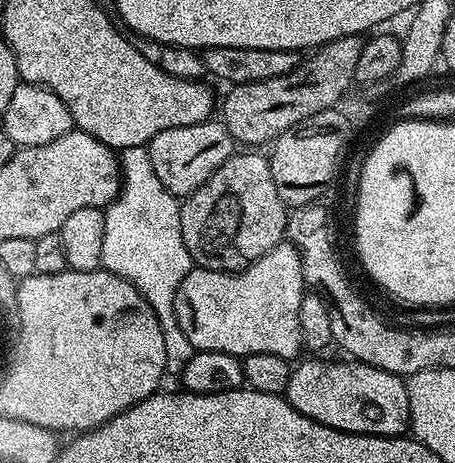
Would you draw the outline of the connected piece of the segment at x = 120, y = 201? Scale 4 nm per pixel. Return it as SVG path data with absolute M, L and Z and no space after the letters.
M145 146L121 148L118 195L105 208L105 213L102 267L127 279L141 291L144 301L148 301L164 333L166 375L177 376L180 371L180 332L174 306L180 281L188 277L192 260L180 229L179 200L168 189L164 189L160 177L156 177L156 169L152 169L152 157Z

